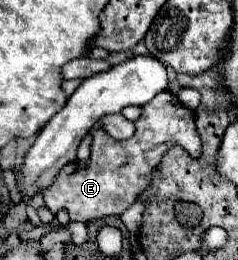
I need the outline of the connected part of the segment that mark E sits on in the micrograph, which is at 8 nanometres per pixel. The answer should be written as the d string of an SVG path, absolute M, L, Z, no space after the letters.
M162 91L142 107L142 117L136 121L136 133L130 139L116 141L102 128L92 131L90 159L80 169L78 163L70 163L62 169L58 181L42 193L46 207L52 213L66 209L70 221L82 223L106 215L120 215L152 183L154 169L172 145L184 147L194 159L202 155L202 141L196 131L192 111L174 103L170 91Z

